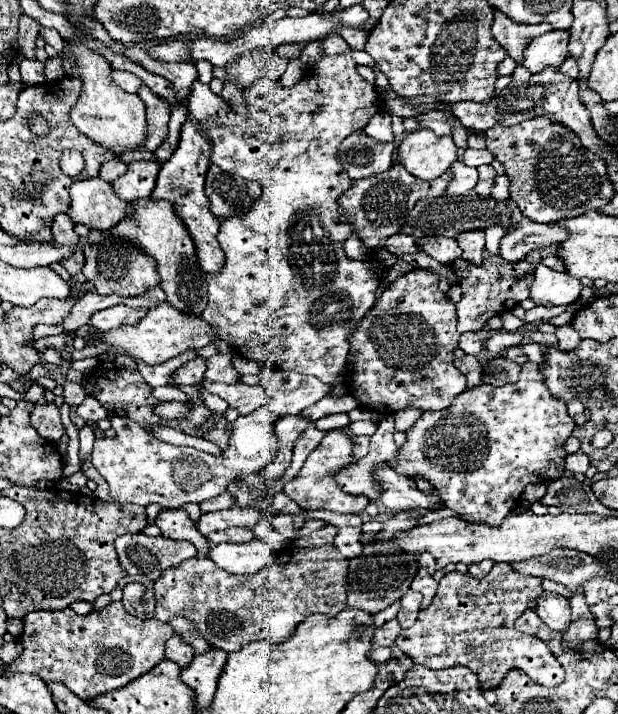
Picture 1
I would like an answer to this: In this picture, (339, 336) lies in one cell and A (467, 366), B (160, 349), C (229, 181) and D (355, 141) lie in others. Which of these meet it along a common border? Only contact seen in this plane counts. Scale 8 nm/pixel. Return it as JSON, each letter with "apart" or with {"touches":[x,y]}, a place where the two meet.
{"A":"apart","B":{"touches":[210,325]},"C":{"touches":[227,171]},"D":{"touches":[339,161]}}

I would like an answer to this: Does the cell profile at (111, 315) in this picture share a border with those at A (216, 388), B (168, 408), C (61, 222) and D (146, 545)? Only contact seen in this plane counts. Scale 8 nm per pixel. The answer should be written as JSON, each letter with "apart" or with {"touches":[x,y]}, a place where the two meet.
{"A":"apart","B":"apart","C":"apart","D":"apart"}

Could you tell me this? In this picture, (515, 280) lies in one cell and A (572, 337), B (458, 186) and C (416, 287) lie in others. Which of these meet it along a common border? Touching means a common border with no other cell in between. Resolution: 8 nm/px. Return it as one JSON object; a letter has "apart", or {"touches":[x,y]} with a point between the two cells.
{"A":"apart","B":"apart","C":{"touches":[456,321]}}

